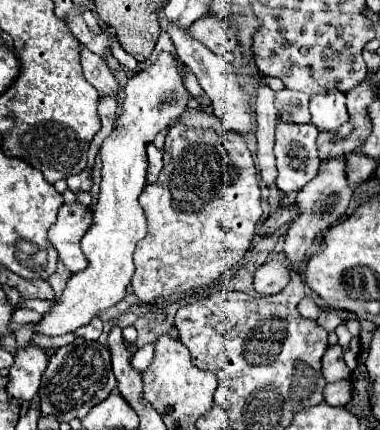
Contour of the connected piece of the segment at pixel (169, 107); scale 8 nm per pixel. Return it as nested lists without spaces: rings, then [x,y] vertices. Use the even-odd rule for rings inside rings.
[[[162,51],[148,69],[132,75],[124,87],[122,115],[110,137],[104,139],[100,147],[102,157],[102,183],[100,197],[94,207],[94,223],[82,237],[82,251],[88,259],[88,267],[68,279],[62,297],[52,305],[52,309],[38,321],[32,323],[34,333],[42,335],[64,335],[88,325],[102,309],[120,303],[134,275],[134,249],[136,243],[148,233],[144,209],[138,203],[138,195],[146,185],[146,143],[152,143],[156,133],[168,129],[176,121],[188,101],[190,91],[184,87],[184,75],[180,73],[186,65],[172,53]]]

